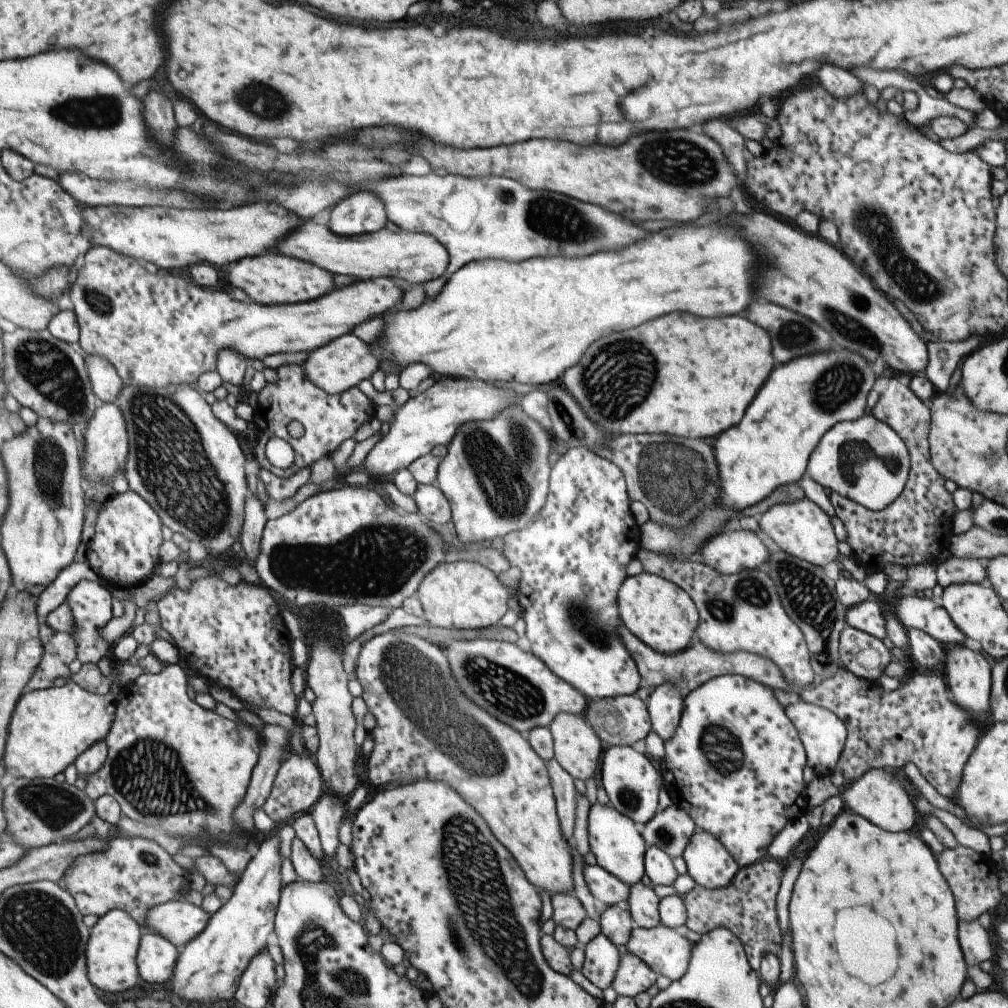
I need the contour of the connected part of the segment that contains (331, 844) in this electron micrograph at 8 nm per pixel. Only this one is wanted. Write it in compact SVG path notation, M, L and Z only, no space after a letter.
M323 790L318 800L313 804L310 816L317 830L319 844L323 854L335 858L335 849L339 846L339 826L343 821L345 811L343 803L346 800L331 796Z

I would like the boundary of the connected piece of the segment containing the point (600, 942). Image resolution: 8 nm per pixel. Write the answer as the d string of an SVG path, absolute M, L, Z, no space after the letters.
M599 933L583 946L583 953L581 974L601 991L609 988L621 958L616 946Z

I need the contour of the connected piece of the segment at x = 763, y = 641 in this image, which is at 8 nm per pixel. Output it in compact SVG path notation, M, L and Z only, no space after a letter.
M639 549L636 560L641 562L643 571L662 577L679 586L691 598L699 616L694 637L713 652L731 654L747 652L753 656L763 656L779 668L785 684L789 688L802 689L810 685L814 674L809 666L809 656L803 634L799 628L783 614L773 582L759 568L744 570L731 575L715 572L711 566L695 560L671 560L656 557L653 552Z

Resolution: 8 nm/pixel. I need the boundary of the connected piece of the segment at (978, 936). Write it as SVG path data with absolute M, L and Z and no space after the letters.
M961 920L957 926L957 936L967 967L978 966L986 960L993 961L994 954L990 948L988 931L977 920Z

